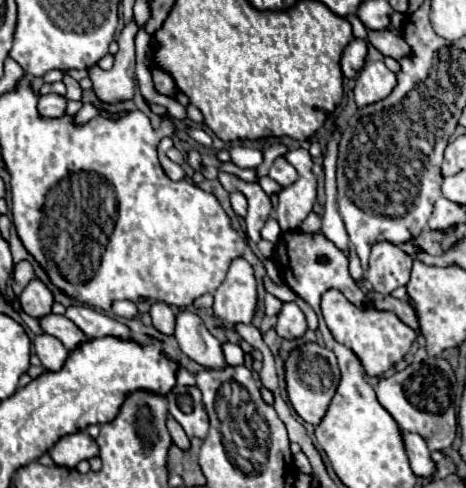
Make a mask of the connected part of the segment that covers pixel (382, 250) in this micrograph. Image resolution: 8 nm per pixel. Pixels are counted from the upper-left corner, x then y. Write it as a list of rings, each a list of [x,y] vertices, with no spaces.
[[[376,242],[370,252],[368,282],[380,294],[390,294],[398,286],[408,284],[412,270],[412,256],[392,242]]]

